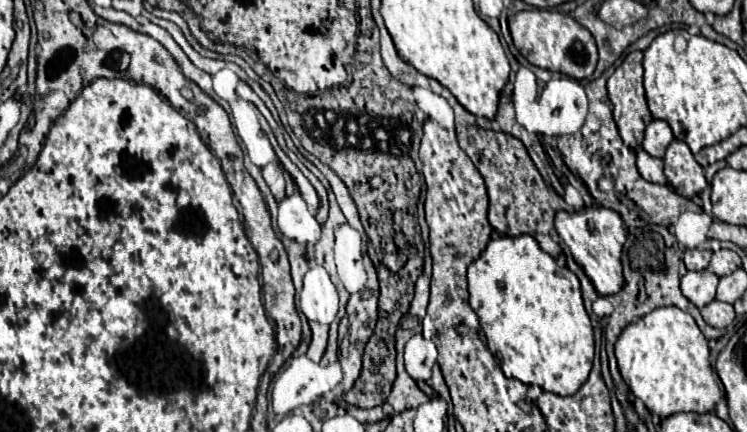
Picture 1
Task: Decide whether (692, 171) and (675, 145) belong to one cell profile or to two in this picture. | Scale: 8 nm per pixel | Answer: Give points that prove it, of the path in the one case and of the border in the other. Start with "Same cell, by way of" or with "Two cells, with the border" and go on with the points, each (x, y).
Same cell, by way of (688, 156)

